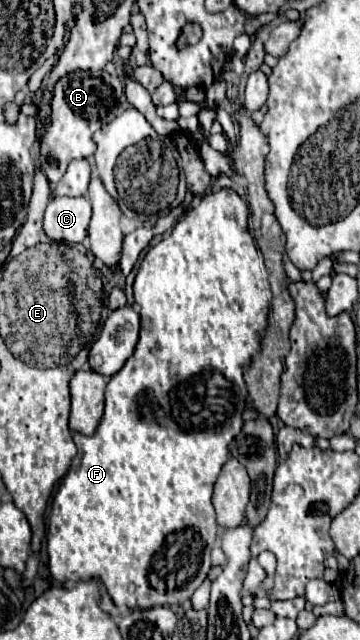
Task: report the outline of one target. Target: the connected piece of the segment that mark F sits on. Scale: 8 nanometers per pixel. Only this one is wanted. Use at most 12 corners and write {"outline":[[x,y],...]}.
{"outline":[[233,189],[133,283],[53,499],[59,581],[187,601],[269,281]]}

